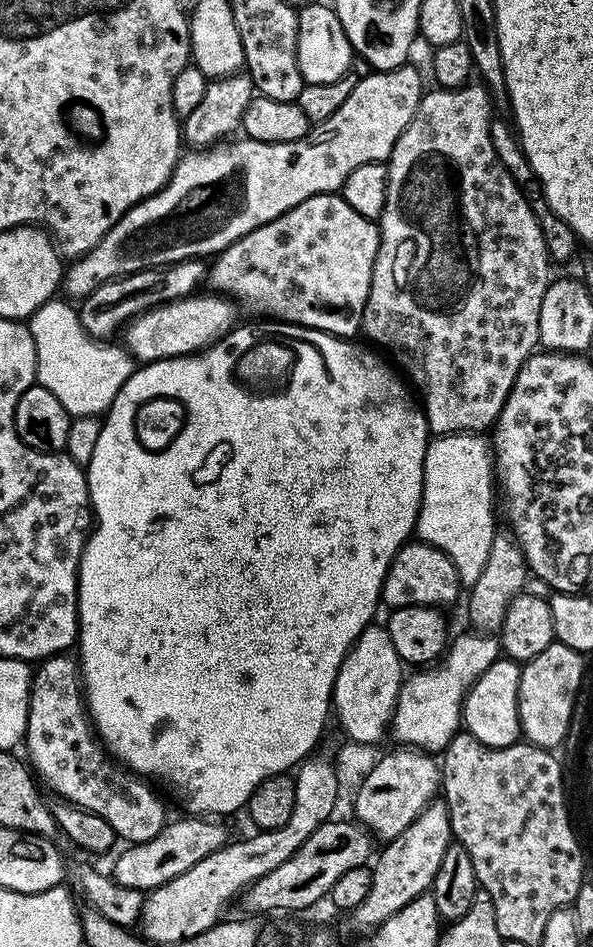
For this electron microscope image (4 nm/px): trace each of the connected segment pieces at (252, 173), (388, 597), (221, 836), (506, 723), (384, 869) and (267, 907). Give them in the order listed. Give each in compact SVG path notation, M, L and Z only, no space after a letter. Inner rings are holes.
M403 66L396 69L390 69L387 72L369 71L369 76L360 76L357 79L354 90L350 90L350 98L346 98L346 102L342 102L341 108L334 114L330 114L330 118L326 118L326 122L314 124L309 127L307 134L302 138L298 138L294 142L278 142L277 144L267 144L266 142L258 142L247 138L240 138L237 144L233 142L221 142L212 145L207 150L188 150L181 155L180 161L177 162L176 168L172 171L172 177L166 182L166 186L162 190L158 190L153 196L147 196L142 202L138 202L127 214L121 218L115 226L105 234L102 242L90 250L86 255L79 257L75 261L76 264L72 268L72 284L76 288L84 288L83 290L91 290L101 288L102 285L109 282L116 282L119 276L132 276L145 270L163 270L173 264L180 264L183 260L198 260L201 258L212 258L230 247L234 242L238 242L238 238L242 238L246 234L250 234L250 230L254 230L258 226L262 226L266 222L270 222L274 218L278 218L282 214L289 212L294 206L298 206L298 202L302 202L311 196L317 196L323 192L339 193L344 187L346 178L350 174L350 170L358 170L358 166L366 166L367 164L378 164L387 161L394 150L394 142L398 142L398 138L406 130L406 126L414 118L414 114L420 105L422 95L422 87L420 88L420 72L411 66Z
M419 538L409 539L408 543L403 544L398 550L398 554L394 554L394 558L388 567L388 573L384 579L384 585L380 591L380 599L385 609L405 608L406 606L426 606L427 608L447 609L447 604L452 604L460 596L462 585L458 578L458 570L454 566L452 559L442 550L438 550L434 546L425 544Z
M191 814L165 823L164 829L157 836L149 836L146 840L132 842L132 845L116 860L116 865L110 869L110 876L123 887L140 891L143 894L153 892L158 886L170 882L170 878L178 878L178 874L186 874L190 866L202 862L206 854L214 854L224 844L229 843L230 835L223 828L223 823L212 818L201 818Z
M495 660L490 670L486 670L486 674L482 674L482 678L478 678L478 682L474 682L474 686L468 689L468 695L464 697L462 724L471 736L478 738L478 742L491 748L505 748L521 739L518 714L520 670L521 665L515 660Z
M442 802L427 804L422 814L402 834L383 845L384 853L377 855L372 868L372 885L370 894L366 894L366 902L358 906L354 919L364 930L377 928L390 914L402 910L406 902L425 895L431 889L434 878L438 874L438 866L442 866L442 854L454 843L448 807Z
M333 818L326 821L282 866L264 874L244 890L242 903L248 912L300 912L303 908L312 908L319 900L323 901L328 892L346 874L346 870L363 868L373 859L372 844L374 837L363 824L351 819Z

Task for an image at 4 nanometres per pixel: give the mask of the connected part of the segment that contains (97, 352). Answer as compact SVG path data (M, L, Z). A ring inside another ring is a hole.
M60 298L48 301L34 315L30 317L28 324L30 334L34 338L36 347L36 383L42 385L62 406L68 411L69 416L99 417L107 412L109 406L114 402L118 390L130 378L134 371L134 357L127 348L116 342L101 342L94 336L88 335L88 331L82 326L79 311L68 304L63 304Z

